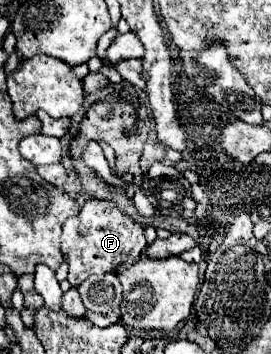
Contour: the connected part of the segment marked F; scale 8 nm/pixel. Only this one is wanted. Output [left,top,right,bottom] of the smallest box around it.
[61,199,147,287]

